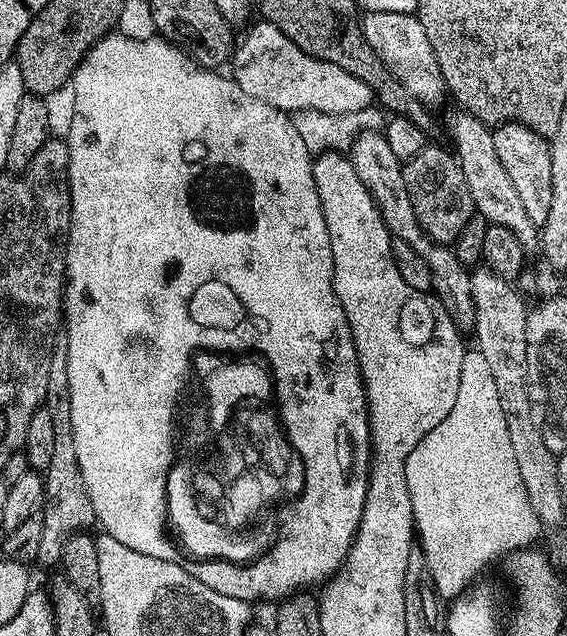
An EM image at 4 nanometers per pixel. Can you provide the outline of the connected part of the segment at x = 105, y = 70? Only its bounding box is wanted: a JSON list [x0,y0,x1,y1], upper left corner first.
[62,31,372,603]

